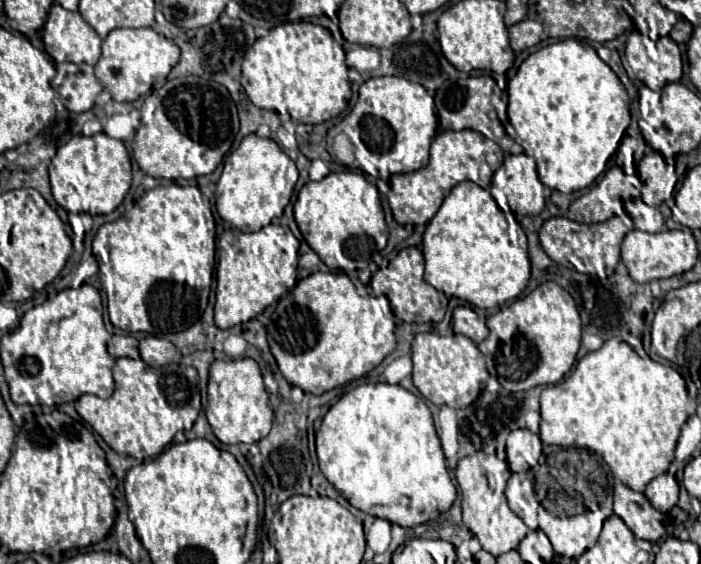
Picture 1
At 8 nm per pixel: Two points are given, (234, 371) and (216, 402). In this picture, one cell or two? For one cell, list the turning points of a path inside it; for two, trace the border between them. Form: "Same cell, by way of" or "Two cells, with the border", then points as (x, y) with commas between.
Same cell, by way of (220, 402)

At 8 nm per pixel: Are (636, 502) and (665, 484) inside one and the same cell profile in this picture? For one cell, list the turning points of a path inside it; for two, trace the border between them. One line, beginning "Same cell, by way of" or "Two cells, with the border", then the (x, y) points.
Two cells, with the border (644, 493), (647, 497), (647, 500), (651, 502), (655, 510), (668, 514)

